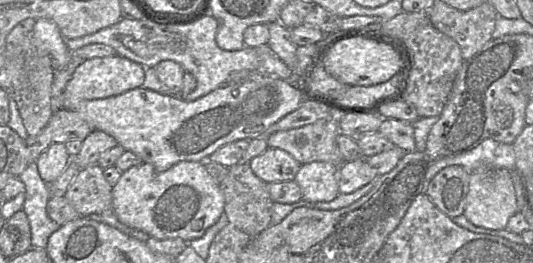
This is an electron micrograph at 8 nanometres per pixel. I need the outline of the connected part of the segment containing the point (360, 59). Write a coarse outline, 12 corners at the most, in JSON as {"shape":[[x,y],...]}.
{"shape":[[337,43],[321,68],[338,81],[384,83],[400,66],[388,45]]}

